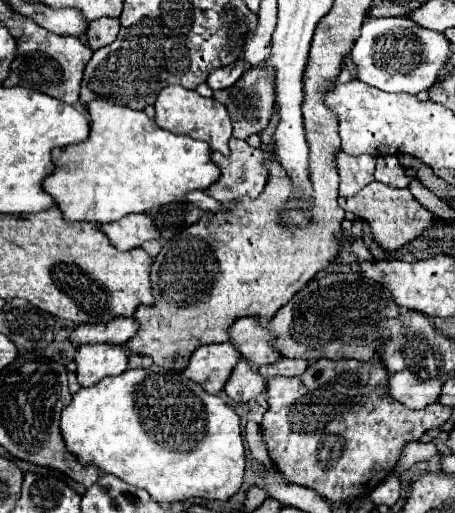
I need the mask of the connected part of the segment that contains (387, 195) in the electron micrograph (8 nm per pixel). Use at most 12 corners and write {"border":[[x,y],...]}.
{"border":[[378,181],[344,211],[368,221],[388,251],[420,237],[438,219],[408,189]]}

